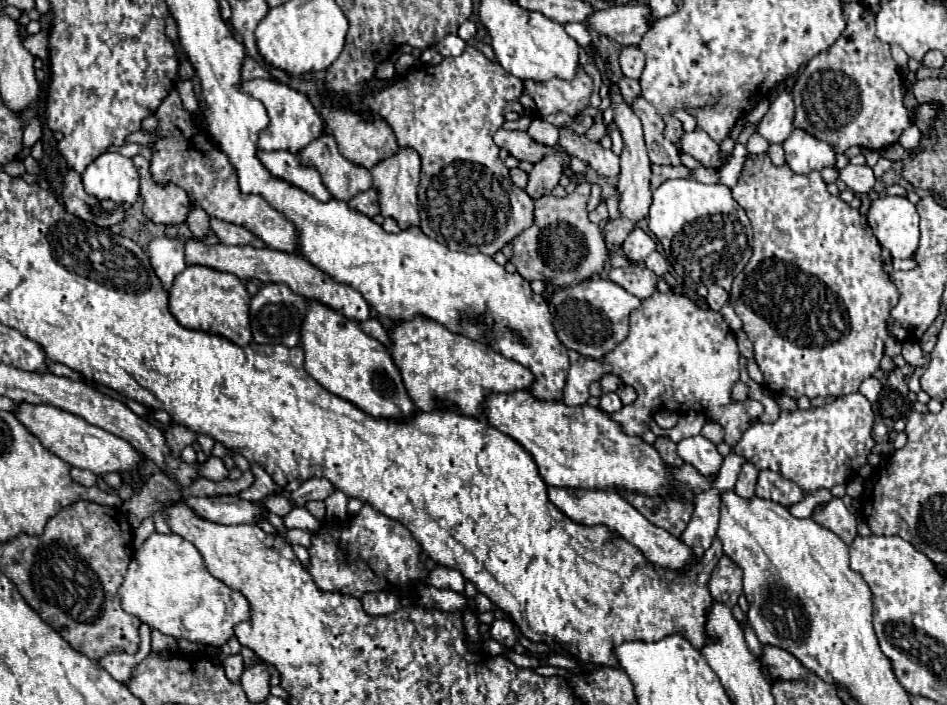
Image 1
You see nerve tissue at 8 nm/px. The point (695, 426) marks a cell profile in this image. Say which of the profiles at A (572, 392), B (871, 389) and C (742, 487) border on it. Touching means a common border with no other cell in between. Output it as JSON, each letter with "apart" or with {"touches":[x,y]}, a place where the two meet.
{"A":{"touches":[695,411]},"B":"apart","C":"apart"}

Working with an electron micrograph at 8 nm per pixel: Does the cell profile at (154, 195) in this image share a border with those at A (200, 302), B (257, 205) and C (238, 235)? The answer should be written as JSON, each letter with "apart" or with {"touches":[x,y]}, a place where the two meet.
{"A":"apart","B":{"touches":[167,181]},"C":"apart"}

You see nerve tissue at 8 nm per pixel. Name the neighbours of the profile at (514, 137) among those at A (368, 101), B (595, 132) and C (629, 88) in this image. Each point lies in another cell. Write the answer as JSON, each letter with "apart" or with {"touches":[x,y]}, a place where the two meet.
{"A":{"touches":[492,137]},"B":"apart","C":"apart"}

